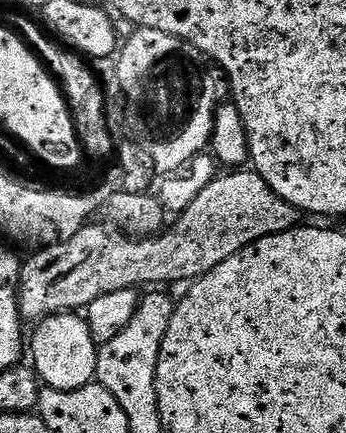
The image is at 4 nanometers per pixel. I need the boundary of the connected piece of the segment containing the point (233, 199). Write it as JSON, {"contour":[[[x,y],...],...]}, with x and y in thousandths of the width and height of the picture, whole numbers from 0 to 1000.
{"contour":[[[662,393],[647,402],[630,404],[604,430],[590,432],[590,436],[578,441],[575,453],[540,476],[535,490],[514,497],[474,533],[439,550],[419,550],[405,559],[387,559],[364,538],[347,531],[329,531],[324,524],[315,524],[318,529],[289,527],[286,520],[275,517],[277,513],[269,513],[234,527],[211,550],[199,550],[194,557],[150,566],[145,573],[130,573],[118,580],[98,580],[92,589],[84,591],[90,594],[87,600],[75,598],[69,603],[61,624],[61,663],[49,686],[49,702],[61,711],[64,741],[84,744],[84,739],[95,739],[92,744],[116,744],[142,730],[168,730],[176,721],[220,723],[225,716],[254,714],[257,702],[275,697],[275,688],[298,688],[298,679],[332,679],[332,670],[355,670],[358,665],[393,665],[408,670],[416,667],[416,656],[442,656],[431,661],[477,661],[465,656],[529,654],[526,658],[532,658],[538,651],[575,647],[581,640],[595,637],[610,624],[621,624],[621,614],[656,605],[656,596],[691,587],[691,577],[702,577],[714,568],[749,559],[749,550],[772,550],[783,540],[818,540],[829,531],[861,524],[864,508],[858,508],[858,499],[864,501],[864,485],[853,476],[832,471],[818,457],[806,457],[806,448],[795,448],[795,439],[783,439],[783,430],[772,430],[772,420],[760,420],[760,411],[746,397],[728,393]]]}

